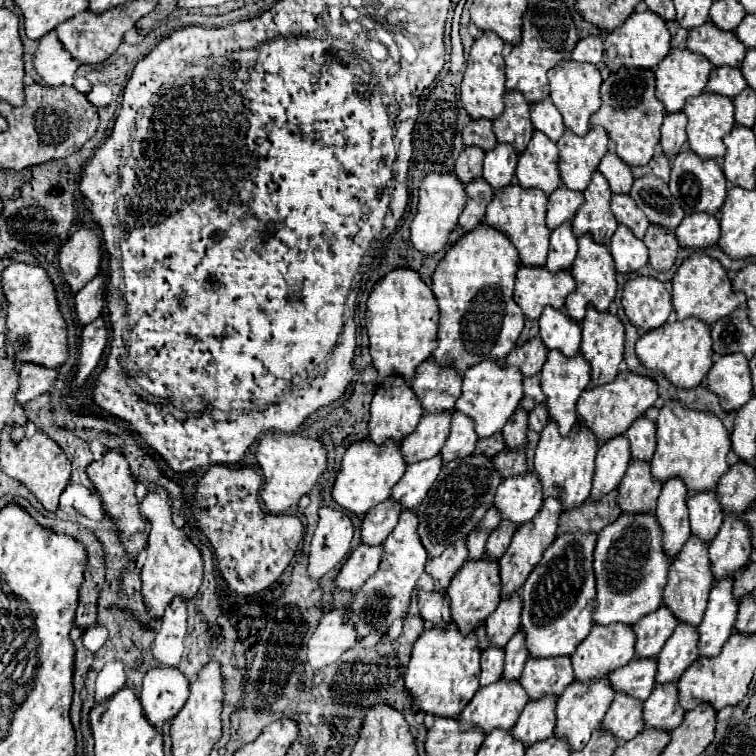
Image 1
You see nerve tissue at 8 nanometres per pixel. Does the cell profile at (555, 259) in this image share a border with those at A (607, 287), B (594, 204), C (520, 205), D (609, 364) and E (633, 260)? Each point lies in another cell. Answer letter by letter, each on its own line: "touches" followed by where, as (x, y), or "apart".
A: touches (576, 254)
B: touches (572, 231)
C: touches (548, 248)
D: apart
E: apart

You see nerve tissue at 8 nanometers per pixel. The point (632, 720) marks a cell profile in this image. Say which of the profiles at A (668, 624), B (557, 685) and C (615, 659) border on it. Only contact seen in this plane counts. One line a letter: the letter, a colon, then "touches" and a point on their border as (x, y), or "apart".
A: apart
B: apart
C: apart

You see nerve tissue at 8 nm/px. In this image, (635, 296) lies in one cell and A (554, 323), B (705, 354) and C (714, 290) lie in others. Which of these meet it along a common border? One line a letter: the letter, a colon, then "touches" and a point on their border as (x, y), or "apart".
A: apart
B: touches (657, 327)
C: touches (672, 305)

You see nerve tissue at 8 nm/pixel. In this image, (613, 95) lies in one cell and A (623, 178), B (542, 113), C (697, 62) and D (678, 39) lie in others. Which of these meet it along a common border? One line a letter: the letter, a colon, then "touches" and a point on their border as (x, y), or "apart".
A: touches (619, 158)
B: apart
C: touches (655, 94)
D: apart

